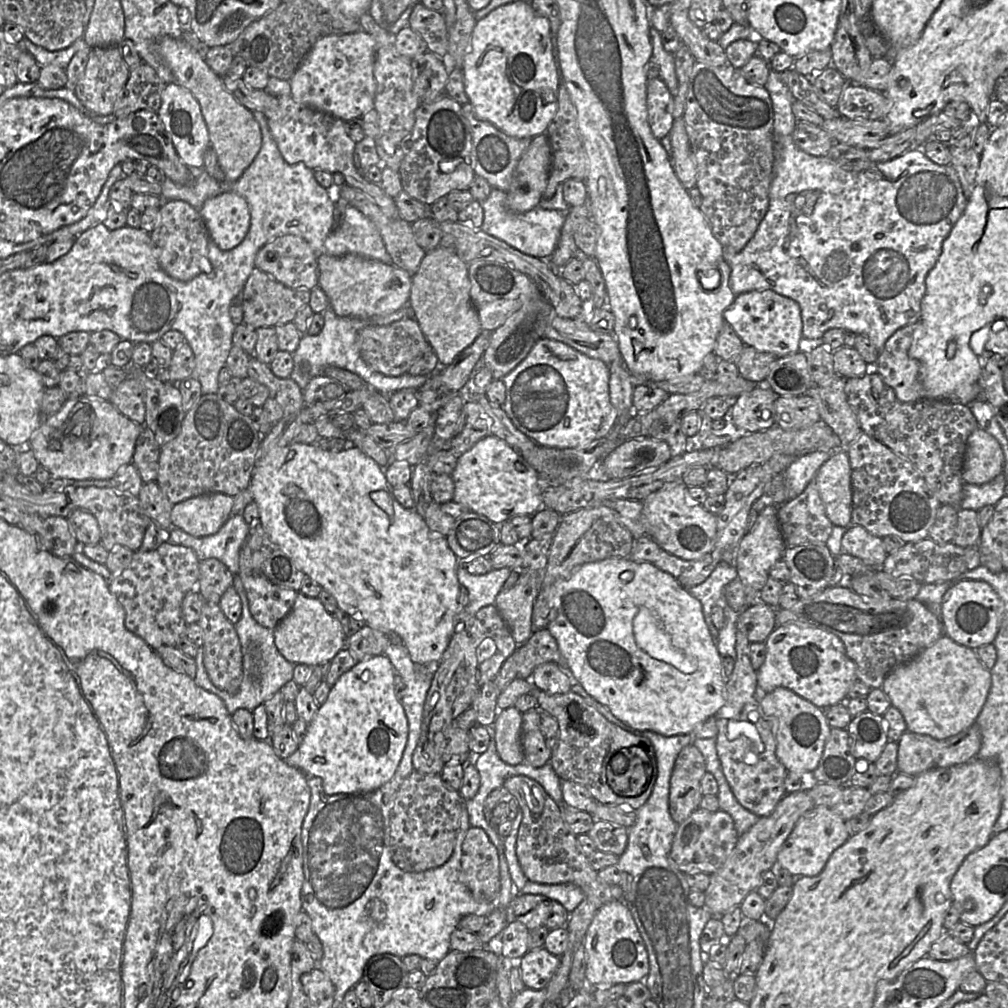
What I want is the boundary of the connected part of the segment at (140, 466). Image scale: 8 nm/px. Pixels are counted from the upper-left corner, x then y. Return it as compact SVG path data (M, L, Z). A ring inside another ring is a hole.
M143 425L132 457L132 464L137 468L144 483L156 481L159 470L159 456L161 447L157 443L153 432Z

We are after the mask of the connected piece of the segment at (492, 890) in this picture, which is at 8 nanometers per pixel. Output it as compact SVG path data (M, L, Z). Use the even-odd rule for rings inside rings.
M471 826L467 831L462 844L459 879L477 901L492 902L498 896L498 852L482 828Z

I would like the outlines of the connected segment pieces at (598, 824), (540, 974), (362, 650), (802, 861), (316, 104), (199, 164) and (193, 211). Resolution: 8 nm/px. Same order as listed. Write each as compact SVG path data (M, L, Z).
M595 820L587 833L597 850L620 856L628 843L628 828L603 820Z
M545 948L529 949L515 965L519 966L525 988L540 990L546 987L553 976L559 956Z
M365 625L347 639L347 648L357 660L384 655L389 645L385 633Z
M814 806L805 812L795 824L777 855L777 863L794 877L816 876L824 869L831 854L849 837L845 821L830 807Z
M363 30L322 36L290 80L292 98L346 122L364 116L374 109L377 89L374 77L375 45L375 39Z
M178 83L167 84L162 92L161 107L157 114L182 162L189 168L202 168L201 171L205 171L204 155L210 147L210 138L201 107L193 94Z
M182 200L163 201L157 225L150 233L158 247L158 261L163 271L179 281L190 281L201 273L211 271L206 242L211 240L200 211Z

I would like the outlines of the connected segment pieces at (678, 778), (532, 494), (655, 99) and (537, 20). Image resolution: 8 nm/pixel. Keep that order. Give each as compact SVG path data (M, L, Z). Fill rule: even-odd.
M691 743L678 754L670 779L669 812L679 824L699 808L703 797L700 781L706 764L702 753Z
M488 435L458 457L451 474L455 485L452 501L468 507L472 512L501 524L515 516L533 516L545 508L542 501L542 481L537 471L505 441Z
M655 78L647 83L646 97L650 129L661 140L669 135L674 122L674 96L660 78Z
M515 1L501 5L477 21L467 46L463 74L465 92L478 119L490 122L515 138L545 134L558 108L558 75L552 54L550 22L538 15L530 3Z

